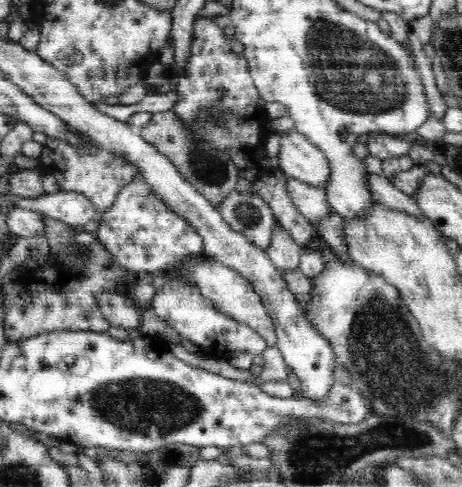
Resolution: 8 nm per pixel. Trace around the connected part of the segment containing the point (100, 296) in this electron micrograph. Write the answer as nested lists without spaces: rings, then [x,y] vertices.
[[[100,291],[96,293],[96,300],[101,312],[110,321],[110,326],[140,330],[141,314],[127,294]]]

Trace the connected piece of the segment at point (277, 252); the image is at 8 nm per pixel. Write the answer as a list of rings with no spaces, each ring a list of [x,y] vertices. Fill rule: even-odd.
[[[275,224],[272,235],[272,242],[267,248],[268,256],[272,264],[280,270],[299,270],[300,256],[304,248],[291,239],[288,232],[285,232],[280,225]]]

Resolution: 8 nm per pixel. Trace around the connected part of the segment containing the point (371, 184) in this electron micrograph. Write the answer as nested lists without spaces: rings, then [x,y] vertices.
[[[369,173],[366,183],[368,183],[368,189],[370,189],[375,202],[385,204],[387,208],[405,212],[420,220],[427,220],[426,215],[416,205],[416,199],[396,188],[394,184],[381,174]]]

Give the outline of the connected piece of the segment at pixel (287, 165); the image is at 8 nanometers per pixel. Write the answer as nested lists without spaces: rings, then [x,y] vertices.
[[[295,128],[280,133],[280,169],[284,174],[323,188],[331,177],[325,154]]]

